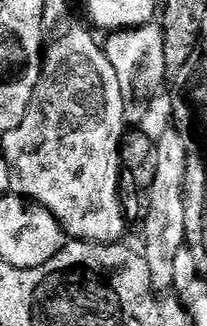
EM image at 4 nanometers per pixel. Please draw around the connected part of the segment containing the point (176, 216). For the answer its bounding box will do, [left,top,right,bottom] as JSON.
[142,126,186,290]

